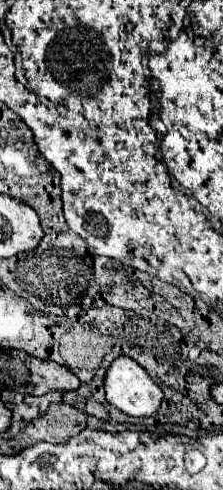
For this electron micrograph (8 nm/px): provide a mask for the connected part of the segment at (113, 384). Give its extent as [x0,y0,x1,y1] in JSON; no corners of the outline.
[104,356,162,416]

